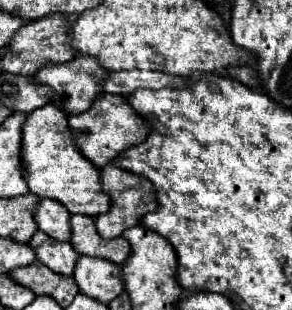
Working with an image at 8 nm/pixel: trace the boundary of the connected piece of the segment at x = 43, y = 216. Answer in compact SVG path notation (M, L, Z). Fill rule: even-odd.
M39 199L37 207L35 207L35 221L37 227L47 233L49 237L57 239L57 241L67 241L71 231L69 231L69 211L65 211L65 207L53 199Z

